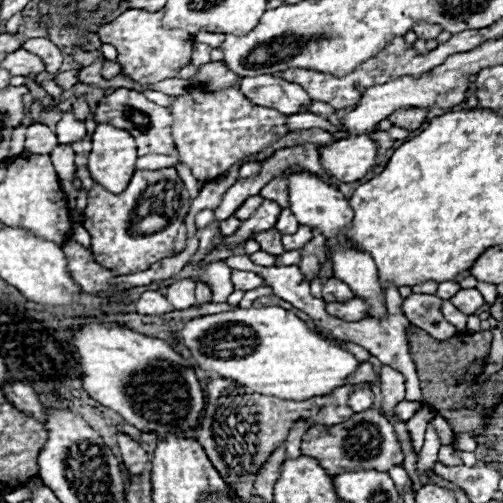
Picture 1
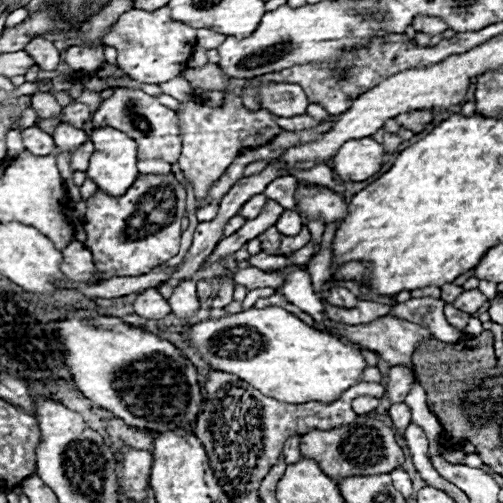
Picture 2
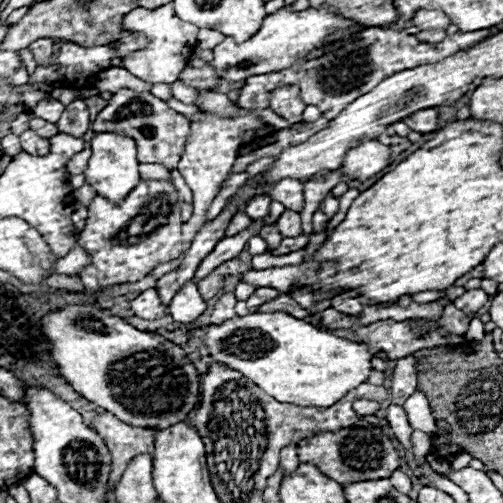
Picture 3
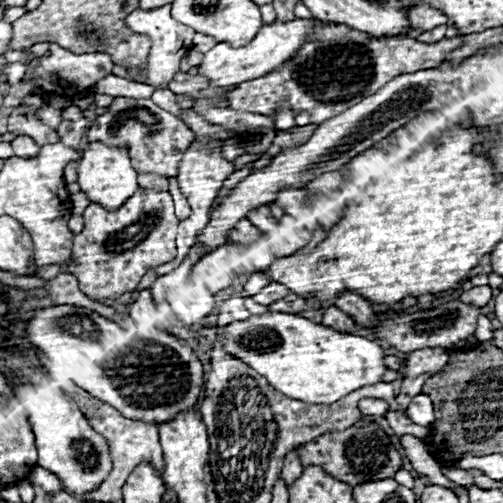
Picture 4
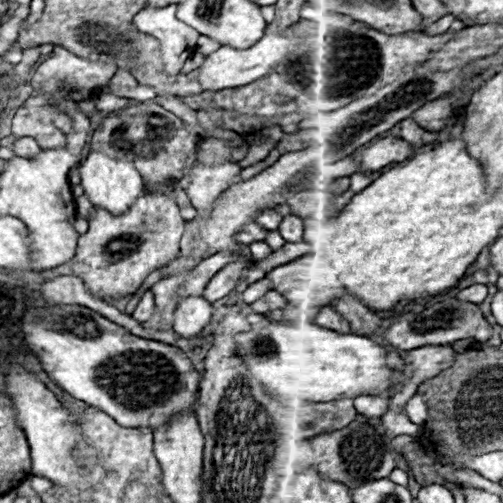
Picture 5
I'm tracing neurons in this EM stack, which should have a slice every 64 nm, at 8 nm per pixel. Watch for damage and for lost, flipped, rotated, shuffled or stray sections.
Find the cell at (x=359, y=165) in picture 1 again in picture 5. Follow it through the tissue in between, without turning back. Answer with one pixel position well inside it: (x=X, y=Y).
(x=387, y=151)

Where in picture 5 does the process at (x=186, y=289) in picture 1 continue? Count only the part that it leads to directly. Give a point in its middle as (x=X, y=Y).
(x=195, y=314)

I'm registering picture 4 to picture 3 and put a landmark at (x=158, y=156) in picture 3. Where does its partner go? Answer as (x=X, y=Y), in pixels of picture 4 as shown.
(x=153, y=160)

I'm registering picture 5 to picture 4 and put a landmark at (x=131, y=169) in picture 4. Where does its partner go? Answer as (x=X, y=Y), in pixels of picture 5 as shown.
(x=136, y=170)

